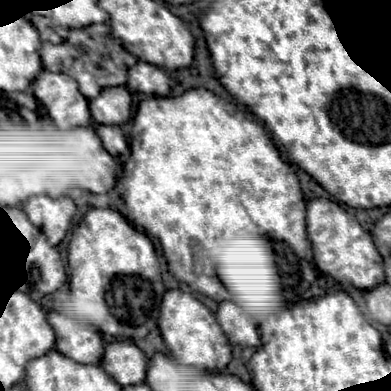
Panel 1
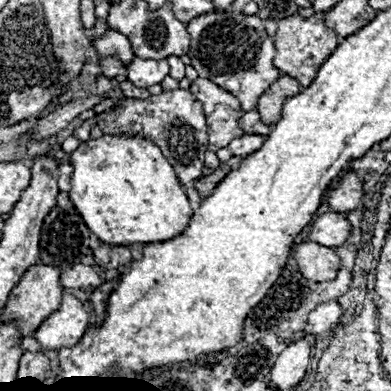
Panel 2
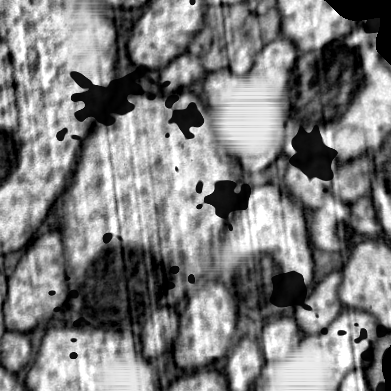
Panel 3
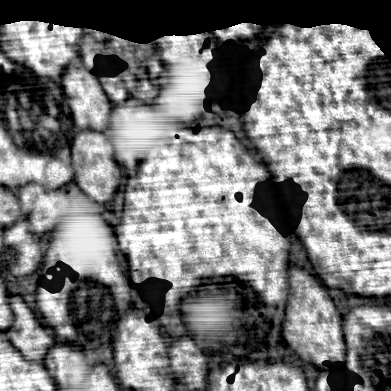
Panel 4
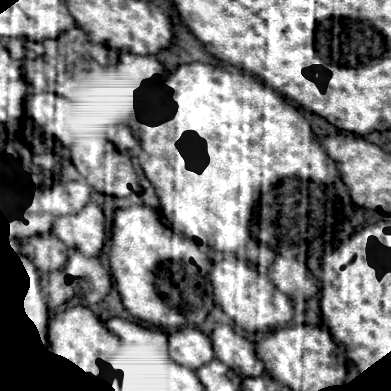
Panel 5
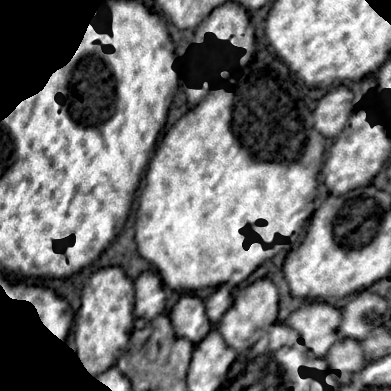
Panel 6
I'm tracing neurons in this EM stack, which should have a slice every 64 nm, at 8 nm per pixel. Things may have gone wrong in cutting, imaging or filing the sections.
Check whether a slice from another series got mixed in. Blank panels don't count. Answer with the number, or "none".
2

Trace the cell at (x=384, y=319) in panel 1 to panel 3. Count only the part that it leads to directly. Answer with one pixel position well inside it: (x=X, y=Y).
(x=15, y=347)

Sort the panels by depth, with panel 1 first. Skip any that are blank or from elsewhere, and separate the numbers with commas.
1, 3, 4, 5, 6

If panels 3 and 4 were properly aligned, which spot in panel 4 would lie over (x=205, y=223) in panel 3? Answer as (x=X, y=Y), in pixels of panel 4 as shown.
(x=146, y=254)

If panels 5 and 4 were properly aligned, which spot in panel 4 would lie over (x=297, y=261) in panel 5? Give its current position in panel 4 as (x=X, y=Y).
(x=203, y=353)

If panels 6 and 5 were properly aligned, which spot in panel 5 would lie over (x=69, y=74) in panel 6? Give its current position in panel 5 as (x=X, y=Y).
(x=369, y=22)

